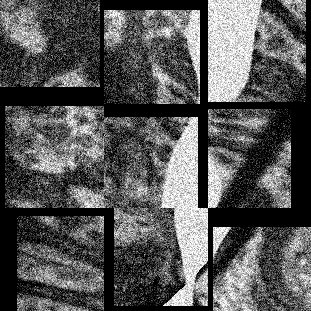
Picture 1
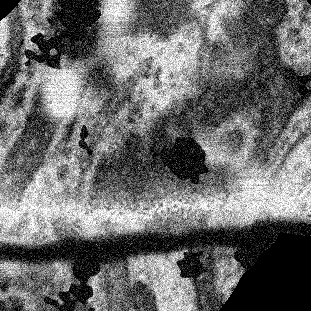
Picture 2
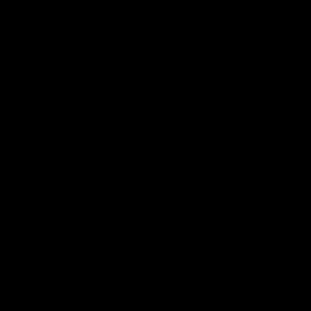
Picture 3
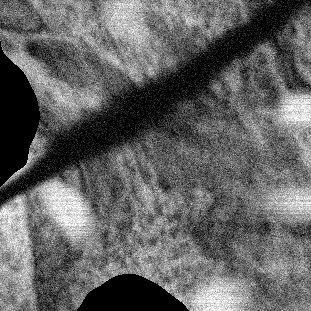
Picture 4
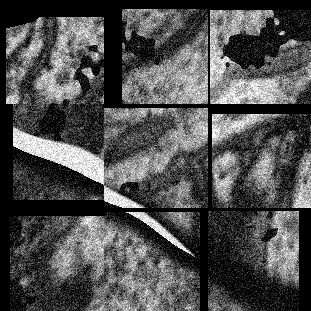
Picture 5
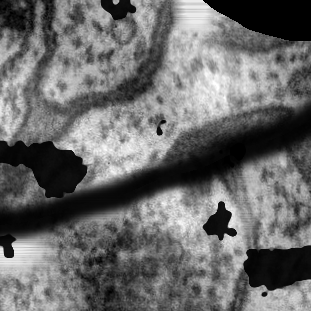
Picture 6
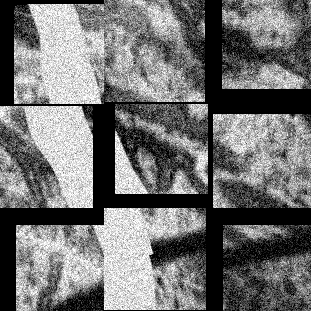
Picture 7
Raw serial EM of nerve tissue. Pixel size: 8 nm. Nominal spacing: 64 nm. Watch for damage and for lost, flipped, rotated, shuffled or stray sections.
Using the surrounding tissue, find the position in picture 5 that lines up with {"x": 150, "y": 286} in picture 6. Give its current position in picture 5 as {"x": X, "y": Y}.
{"x": 184, "y": 281}

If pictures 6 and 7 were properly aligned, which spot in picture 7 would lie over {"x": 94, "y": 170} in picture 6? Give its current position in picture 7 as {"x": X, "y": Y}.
{"x": 255, "y": 165}

